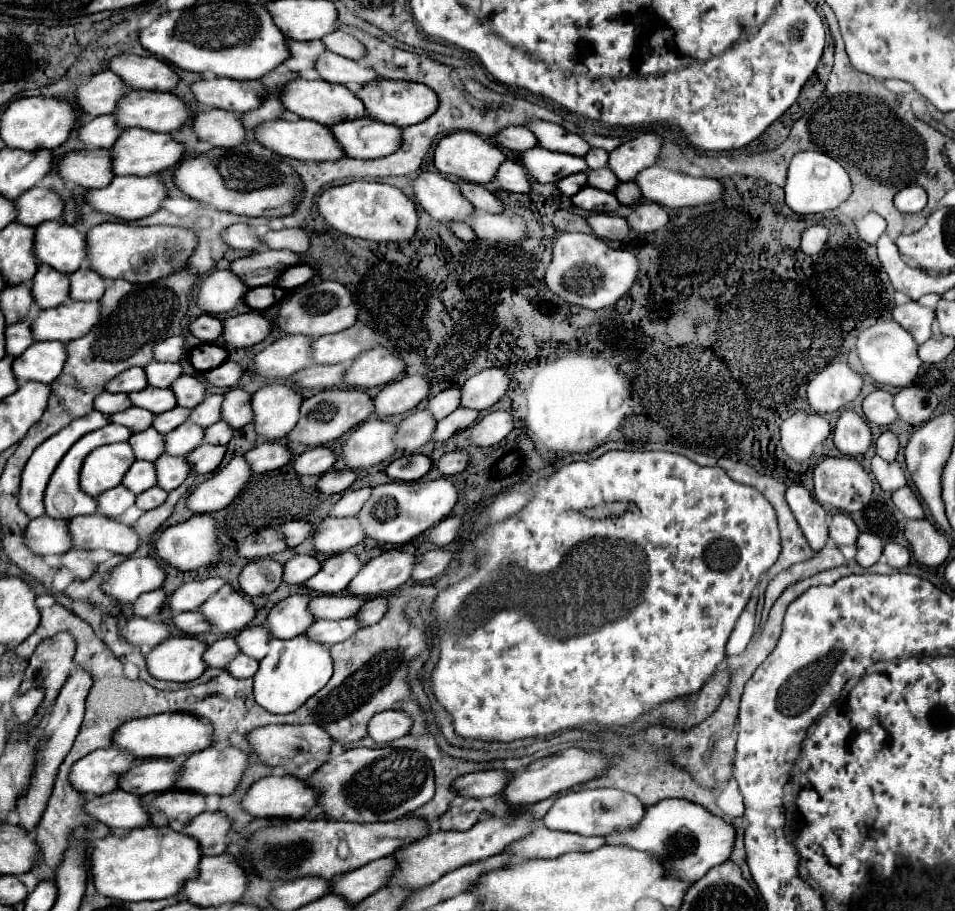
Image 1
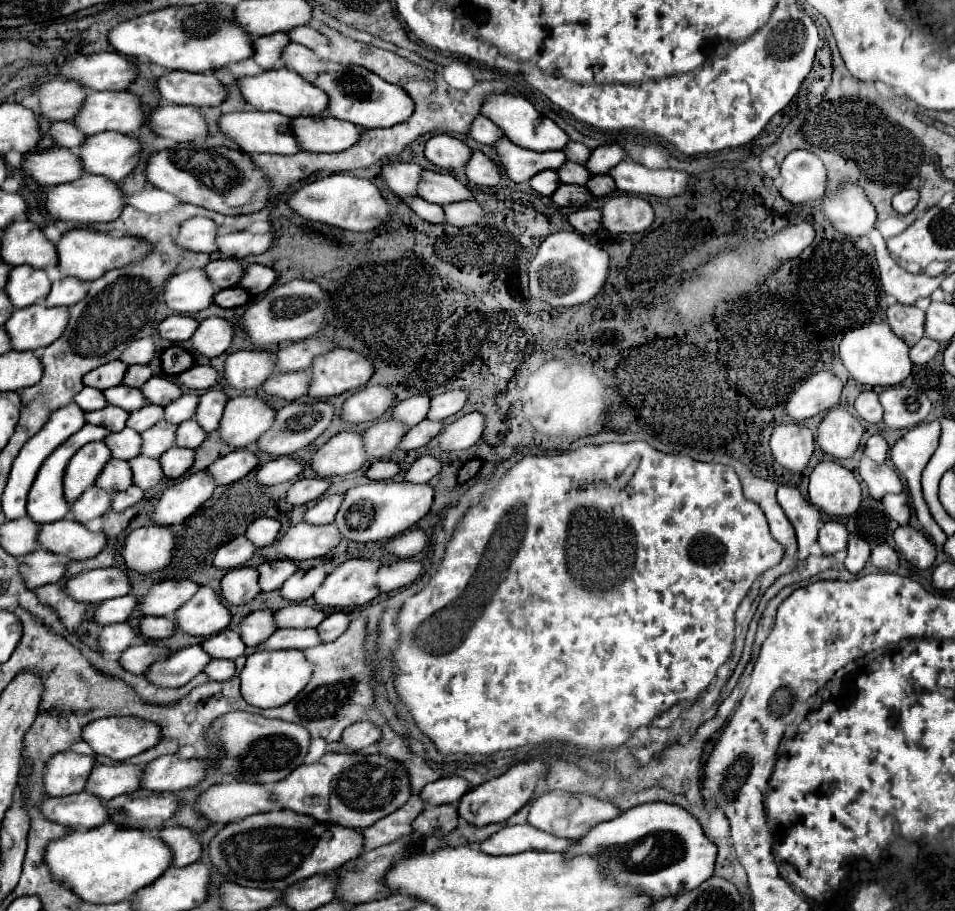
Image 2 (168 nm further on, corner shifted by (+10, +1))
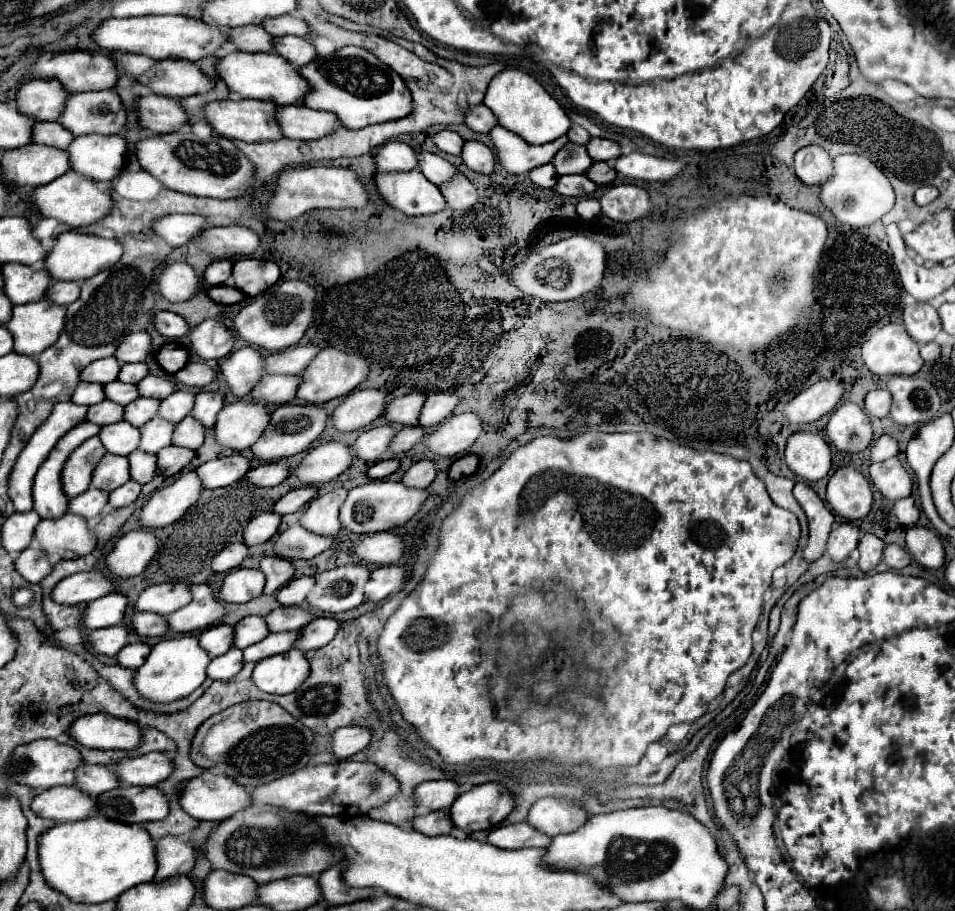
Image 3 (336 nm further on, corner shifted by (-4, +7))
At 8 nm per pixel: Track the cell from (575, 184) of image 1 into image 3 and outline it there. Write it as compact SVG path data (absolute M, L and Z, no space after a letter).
M543 164L535 170L529 172L531 180L537 184L537 186L543 186L543 188L555 188L555 182L557 182L557 172L553 168L553 164Z

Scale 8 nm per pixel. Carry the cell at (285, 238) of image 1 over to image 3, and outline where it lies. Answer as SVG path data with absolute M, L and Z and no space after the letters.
M227 226L227 228L203 230L197 242L205 252L217 258L239 258L239 256L253 254L261 244L261 238L251 228Z

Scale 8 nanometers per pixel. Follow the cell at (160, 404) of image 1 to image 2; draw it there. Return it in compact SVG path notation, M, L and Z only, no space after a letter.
M113 386L113 388L105 390L103 396L111 406L119 406L127 412L133 412L133 410L139 410L141 406L145 406L143 394L137 388L129 388L129 386Z

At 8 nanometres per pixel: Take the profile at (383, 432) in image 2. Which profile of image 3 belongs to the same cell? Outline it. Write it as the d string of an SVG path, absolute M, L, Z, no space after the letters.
M383 424L383 426L375 426L371 430L365 430L357 442L355 442L355 452L357 458L365 460L365 462L375 462L379 458L385 456L385 452L389 450L389 444L393 442L395 434L399 432L401 426L395 424Z

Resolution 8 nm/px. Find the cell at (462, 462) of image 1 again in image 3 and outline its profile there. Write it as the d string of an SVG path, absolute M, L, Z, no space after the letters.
M419 460L415 462L401 478L403 484L411 486L411 488L427 488L437 476L437 468L433 460Z

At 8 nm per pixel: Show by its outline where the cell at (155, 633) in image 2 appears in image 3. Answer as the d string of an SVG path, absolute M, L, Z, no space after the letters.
M135 612L133 628L139 636L165 636L169 632L167 620L155 612Z

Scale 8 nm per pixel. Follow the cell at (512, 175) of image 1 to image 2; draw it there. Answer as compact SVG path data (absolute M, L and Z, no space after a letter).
M473 150L469 162L465 164L465 176L469 182L479 186L497 186L501 180L499 168L495 166L495 162L479 150Z

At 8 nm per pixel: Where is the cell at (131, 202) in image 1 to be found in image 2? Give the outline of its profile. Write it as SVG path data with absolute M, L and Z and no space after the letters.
M85 174L73 182L51 186L45 194L45 208L53 220L75 222L81 226L95 224L95 222L111 222L117 220L123 210L123 192L117 184L107 180L105 176L91 176Z

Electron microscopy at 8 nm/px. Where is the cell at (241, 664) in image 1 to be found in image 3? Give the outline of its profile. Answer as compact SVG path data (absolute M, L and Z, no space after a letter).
M233 648L227 654L211 660L211 664L207 668L207 676L211 680L227 682L227 680L235 678L241 672L241 668L243 668L243 652L239 648Z

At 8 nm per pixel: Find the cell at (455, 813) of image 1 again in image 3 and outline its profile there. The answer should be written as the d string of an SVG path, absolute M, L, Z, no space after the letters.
M435 810L425 816L415 818L415 830L427 836L437 836L437 834L451 834L453 832L453 822L447 814L447 810Z

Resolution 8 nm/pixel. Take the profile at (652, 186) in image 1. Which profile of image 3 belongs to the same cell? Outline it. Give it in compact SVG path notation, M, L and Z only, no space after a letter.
M631 152L627 156L619 156L613 162L613 168L619 176L631 178L631 180L645 180L645 182L669 182L687 164L681 160L667 160L659 156L649 156L641 152Z

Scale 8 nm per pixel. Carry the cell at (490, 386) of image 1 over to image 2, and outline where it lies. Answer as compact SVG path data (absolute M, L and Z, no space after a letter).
M451 390L451 392L435 396L431 400L427 420L445 420L445 418L453 416L455 412L459 412L465 406L467 396L469 394L465 394L465 390Z

